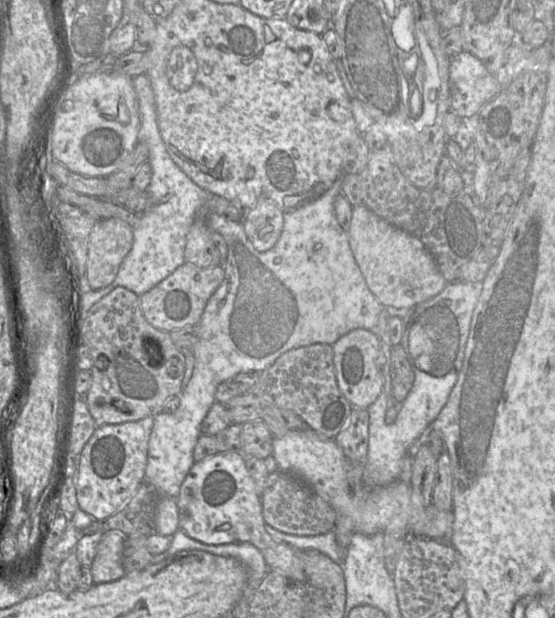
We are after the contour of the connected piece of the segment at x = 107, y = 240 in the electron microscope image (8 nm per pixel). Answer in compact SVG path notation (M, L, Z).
M119 218L97 220L88 241L86 277L92 290L110 285L133 244L133 229Z

